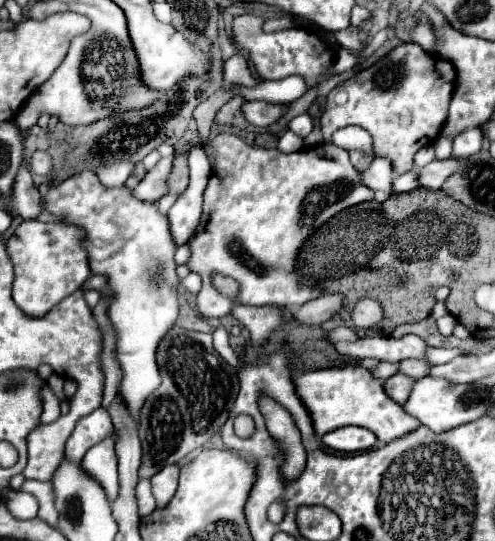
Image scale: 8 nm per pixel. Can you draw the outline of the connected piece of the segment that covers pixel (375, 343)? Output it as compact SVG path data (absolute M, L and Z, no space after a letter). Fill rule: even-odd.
M405 334L401 338L393 336L377 336L377 338L363 338L359 342L337 342L337 350L351 358L379 358L387 362L401 362L405 358L421 358L425 342L415 334Z

